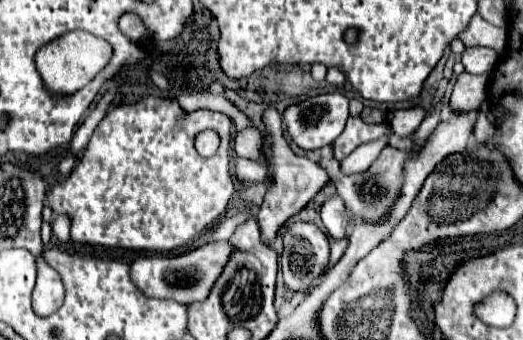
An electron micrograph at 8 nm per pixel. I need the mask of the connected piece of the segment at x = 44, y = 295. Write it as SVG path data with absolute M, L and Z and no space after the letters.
M39 261L39 271L33 289L33 309L37 311L37 315L47 317L55 313L63 305L63 297L65 289L59 273Z

